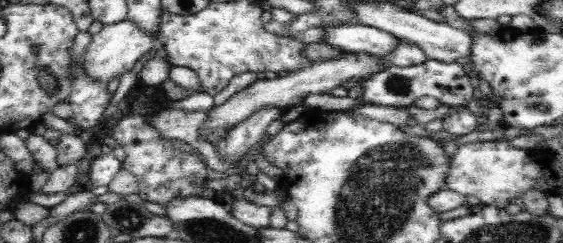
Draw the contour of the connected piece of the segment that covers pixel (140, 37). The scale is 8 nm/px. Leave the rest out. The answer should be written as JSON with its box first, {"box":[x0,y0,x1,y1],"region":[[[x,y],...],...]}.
{"box":[86,17,156,81],"region":[[[126,17],[122,21],[104,26],[96,35],[92,36],[86,48],[86,70],[98,80],[114,81],[120,79],[123,73],[130,71],[134,63],[150,49],[156,49],[154,32],[146,32],[143,26]]]}

